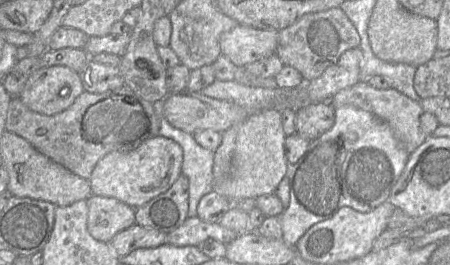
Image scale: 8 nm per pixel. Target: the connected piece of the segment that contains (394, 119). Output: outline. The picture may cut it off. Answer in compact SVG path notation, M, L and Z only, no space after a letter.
M360 81L349 88L337 92L330 99L330 102L335 108L345 105L355 106L387 122L398 141L410 154L428 138L420 128L420 116L424 112L421 103L410 99L396 89L378 89L366 81Z

